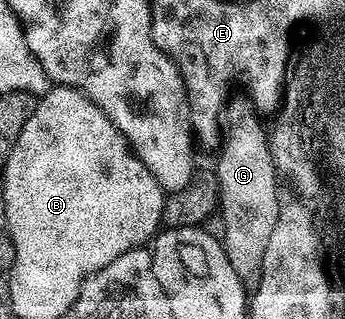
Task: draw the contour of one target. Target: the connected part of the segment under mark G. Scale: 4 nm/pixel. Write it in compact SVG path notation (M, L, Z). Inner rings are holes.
M248 102L232 104L224 112L224 141L217 153L220 216L222 212L220 239L223 250L228 254L228 262L232 262L232 270L236 270L236 278L240 278L247 293L253 294L260 286L264 250L268 250L272 230L276 230L278 225L280 176L270 153L267 129L262 129L254 106Z

